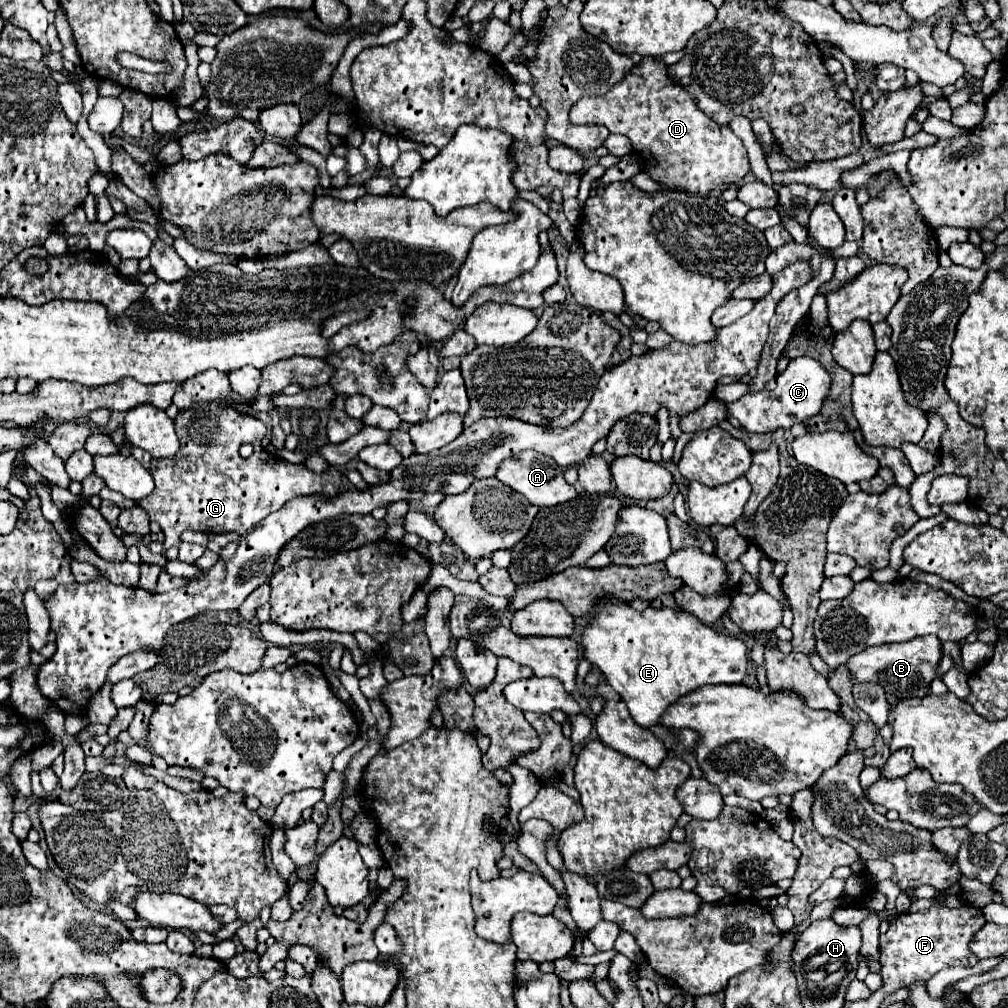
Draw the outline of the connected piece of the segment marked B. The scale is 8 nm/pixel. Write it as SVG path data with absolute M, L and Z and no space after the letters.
M927 635L916 637L914 641L904 641L894 645L876 645L876 647L864 649L862 653L850 657L846 667L850 671L852 683L872 681L882 685L888 695L906 699L906 697L926 697L930 693L930 683L936 677L940 659L942 659L942 643L935 635Z

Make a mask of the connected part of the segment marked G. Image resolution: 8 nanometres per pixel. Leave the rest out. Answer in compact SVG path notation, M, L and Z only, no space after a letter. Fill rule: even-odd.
M208 403L180 411L176 433L180 451L174 457L152 461L150 473L156 487L148 497L138 501L138 507L148 513L150 521L160 523L166 535L164 549L178 545L180 533L186 529L204 533L236 531L244 535L294 497L334 497L340 489L342 475L336 467L324 473L312 473L304 465L288 463L262 449L260 437L266 435L266 425L260 419L240 415L232 409L232 403ZM242 443L254 447L252 457L240 457L238 449Z

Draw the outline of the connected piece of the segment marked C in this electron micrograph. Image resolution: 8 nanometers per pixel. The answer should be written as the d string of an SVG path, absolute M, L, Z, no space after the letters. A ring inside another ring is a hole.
M796 357L790 359L790 365L782 375L776 377L776 389L774 391L760 391L754 395L746 395L738 399L736 403L728 405L728 415L736 417L740 425L752 433L774 433L778 429L790 429L796 423L806 421L808 417L814 417L820 413L822 403L828 397L830 389L830 373L814 359L810 357Z

